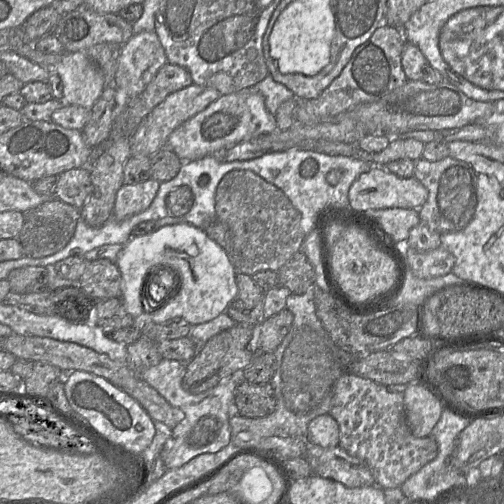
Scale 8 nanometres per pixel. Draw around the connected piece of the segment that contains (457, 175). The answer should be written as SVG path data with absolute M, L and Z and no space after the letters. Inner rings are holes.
M446 157L436 162L415 161L414 177L428 191L426 202L418 209L420 220L439 235L463 230L473 218L477 205L477 174L466 162Z

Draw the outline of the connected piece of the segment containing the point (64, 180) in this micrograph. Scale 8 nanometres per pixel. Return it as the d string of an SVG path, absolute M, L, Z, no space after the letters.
M74 168L58 176L54 197L77 209L81 209L92 192L90 172Z

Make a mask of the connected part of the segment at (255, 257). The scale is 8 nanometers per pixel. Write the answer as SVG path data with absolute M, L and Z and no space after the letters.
M232 170L225 174L219 182L215 192L215 210L216 220L223 224L228 232L228 255L237 273L253 274L262 270L278 271L294 254L301 250L302 244L305 240L304 232L301 229L301 216L298 210L292 205L288 197L279 188L267 182L254 172L250 170Z

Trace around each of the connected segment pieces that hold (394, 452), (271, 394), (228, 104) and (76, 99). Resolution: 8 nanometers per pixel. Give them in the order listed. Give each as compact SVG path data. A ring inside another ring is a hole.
M344 372L338 380L329 414L339 425L339 445L323 448L307 442L305 456L301 456L309 462L313 474L322 478L332 479L349 488L373 485L382 489L398 488L438 455L438 445L432 437L417 438L412 434L405 416L403 393L391 392L386 386L352 372Z
M243 381L234 392L234 413L248 418L264 417L274 412L276 395L271 383Z
M249 88L222 95L182 125L169 136L167 147L183 161L202 159L252 138L271 134L277 129L275 116L266 108L264 98Z
M65 52L56 67L69 105L91 110L106 88L104 76L85 52Z

